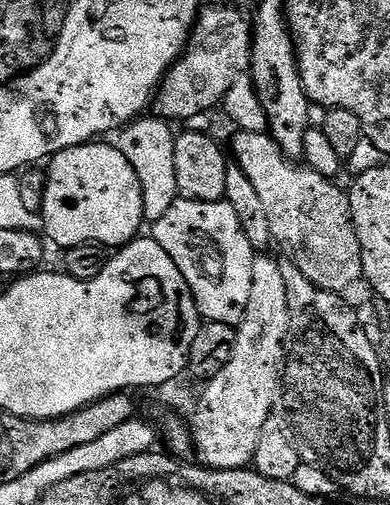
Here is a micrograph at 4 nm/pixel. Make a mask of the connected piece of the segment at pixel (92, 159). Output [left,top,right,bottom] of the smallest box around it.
[43,143,144,251]

